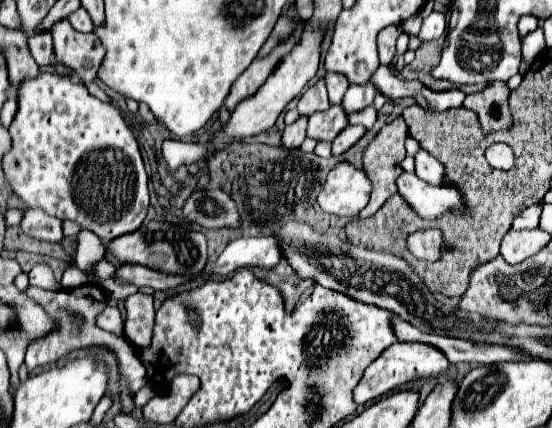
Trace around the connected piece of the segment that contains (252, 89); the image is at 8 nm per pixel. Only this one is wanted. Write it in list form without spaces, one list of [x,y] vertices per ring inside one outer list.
[[[299,23],[299,29],[293,33],[291,41],[287,41],[287,45],[283,45],[283,49],[275,49],[275,53],[271,53],[271,57],[267,57],[267,59],[255,59],[249,65],[249,69],[231,85],[231,91],[229,91],[227,101],[225,101],[225,107],[227,107],[229,113],[237,107],[237,103],[241,103],[243,99],[249,99],[251,95],[257,93],[257,89],[267,81],[267,77],[273,73],[273,69],[281,61],[281,57],[287,51],[291,51],[295,41],[299,41],[301,27],[303,27],[303,23]]]

